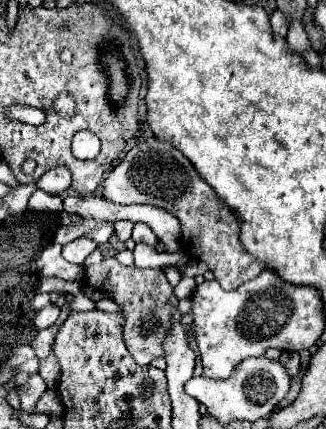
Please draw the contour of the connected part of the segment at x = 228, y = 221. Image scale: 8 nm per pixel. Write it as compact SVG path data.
M147 138L145 142L131 148L125 158L109 172L109 176L103 182L103 198L115 204L151 204L157 208L163 208L167 212L173 212L181 220L181 246L187 254L191 254L195 260L201 260L209 266L209 270L215 274L215 280L221 284L223 290L233 290L241 286L245 280L255 278L265 266L259 264L251 254L245 252L245 248L239 242L239 224L235 216L223 206L219 206L219 200L215 198L213 190L207 186L205 180L199 178L191 162L169 142L161 142L157 138Z

